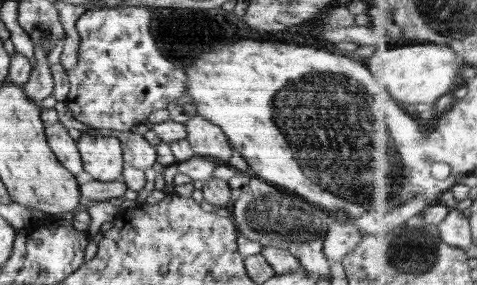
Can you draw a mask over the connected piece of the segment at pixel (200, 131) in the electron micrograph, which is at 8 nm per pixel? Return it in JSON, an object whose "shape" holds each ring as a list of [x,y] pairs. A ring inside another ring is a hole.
{"shape":[[[195,114],[184,125],[187,127],[186,139],[191,144],[195,156],[215,159],[219,164],[228,164],[232,145],[218,125],[199,114]]]}

